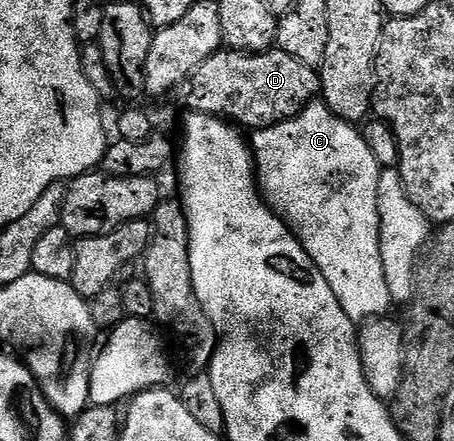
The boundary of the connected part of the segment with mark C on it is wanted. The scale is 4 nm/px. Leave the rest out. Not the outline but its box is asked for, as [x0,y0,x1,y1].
[252,102,392,322]

